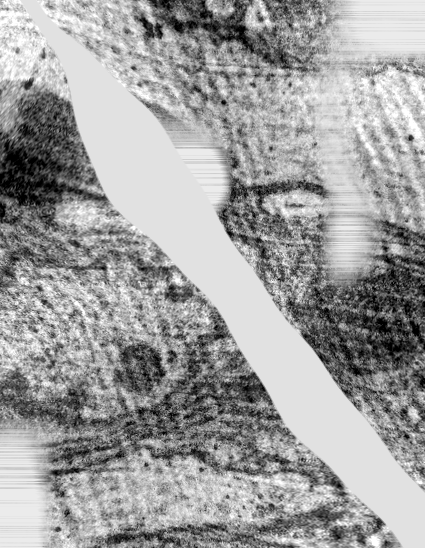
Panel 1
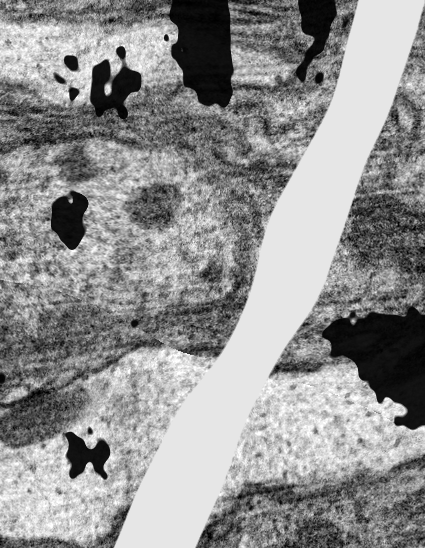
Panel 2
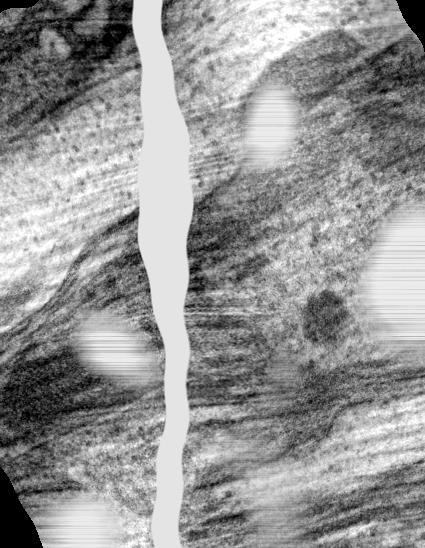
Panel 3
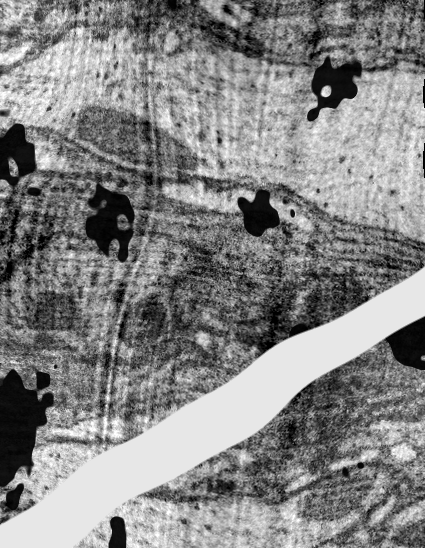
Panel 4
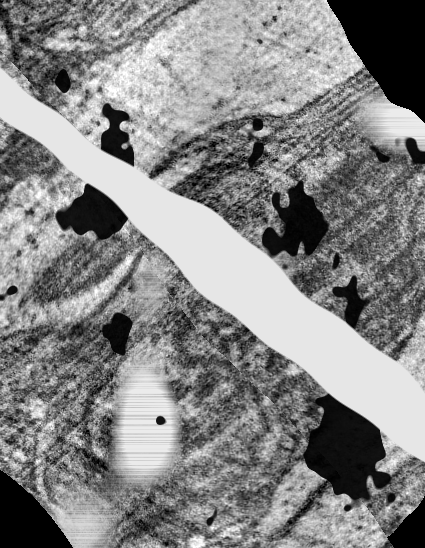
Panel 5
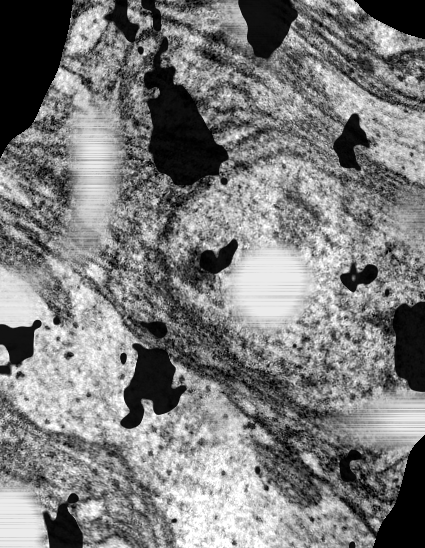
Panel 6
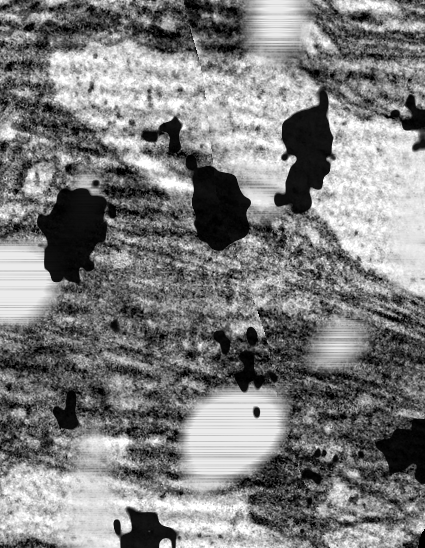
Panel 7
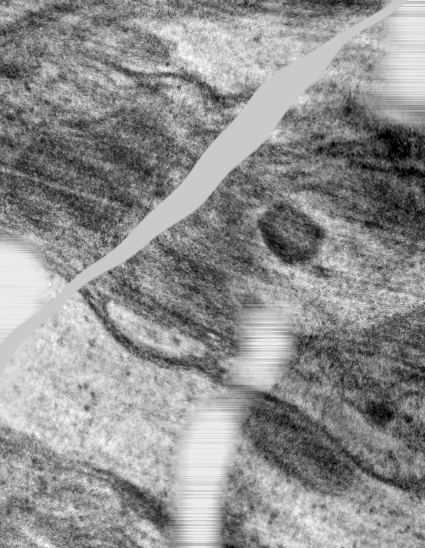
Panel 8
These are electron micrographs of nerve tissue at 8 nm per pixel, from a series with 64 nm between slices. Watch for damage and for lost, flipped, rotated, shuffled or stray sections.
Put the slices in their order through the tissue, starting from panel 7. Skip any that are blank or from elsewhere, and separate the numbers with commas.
7, 5, 4, 8, 1, 3, 2, 6

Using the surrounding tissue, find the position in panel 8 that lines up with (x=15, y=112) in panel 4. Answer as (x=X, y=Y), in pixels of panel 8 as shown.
(x=403, y=503)

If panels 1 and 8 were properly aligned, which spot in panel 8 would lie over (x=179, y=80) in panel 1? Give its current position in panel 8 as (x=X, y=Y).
(x=253, y=503)

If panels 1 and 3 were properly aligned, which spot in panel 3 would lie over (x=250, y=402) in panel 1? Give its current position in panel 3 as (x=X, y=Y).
(x=214, y=405)

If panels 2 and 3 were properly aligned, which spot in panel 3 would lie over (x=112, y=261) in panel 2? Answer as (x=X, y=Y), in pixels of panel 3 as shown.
(x=324, y=245)

